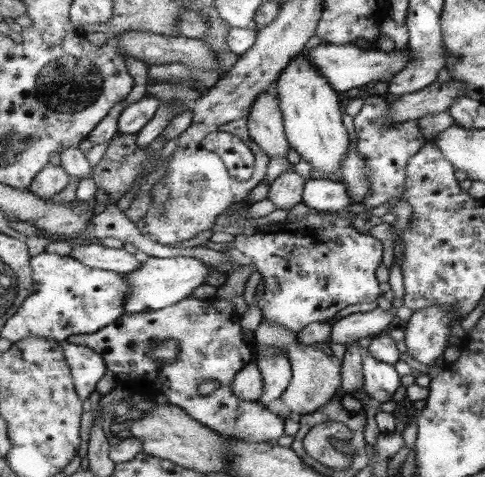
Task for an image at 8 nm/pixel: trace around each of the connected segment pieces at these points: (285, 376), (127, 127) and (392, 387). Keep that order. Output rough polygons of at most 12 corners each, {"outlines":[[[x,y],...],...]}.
{"outlines":[[[286,355],[260,359],[264,392],[257,403],[267,407],[290,385]],[[142,97],[118,118],[118,134],[136,134],[158,112],[158,97]],[[366,353],[363,391],[383,403],[400,386],[392,364]]]}

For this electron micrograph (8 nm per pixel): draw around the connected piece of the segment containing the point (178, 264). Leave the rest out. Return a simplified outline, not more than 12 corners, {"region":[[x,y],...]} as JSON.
{"region":[[188,256],[142,263],[124,274],[131,284],[125,313],[180,303],[211,274]]}

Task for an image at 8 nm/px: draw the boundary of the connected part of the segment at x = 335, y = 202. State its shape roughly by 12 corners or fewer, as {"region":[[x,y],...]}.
{"region":[[332,180],[305,182],[302,203],[338,212],[350,206],[346,186]]}

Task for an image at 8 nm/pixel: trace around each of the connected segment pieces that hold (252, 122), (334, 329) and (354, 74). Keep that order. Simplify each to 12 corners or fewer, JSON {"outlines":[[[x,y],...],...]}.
{"outlines":[[[274,91],[258,93],[249,136],[269,158],[290,150]],[[376,307],[331,323],[330,342],[348,344],[386,330],[395,311]],[[322,42],[306,51],[338,92],[390,80],[411,48]]]}

